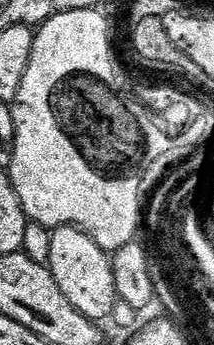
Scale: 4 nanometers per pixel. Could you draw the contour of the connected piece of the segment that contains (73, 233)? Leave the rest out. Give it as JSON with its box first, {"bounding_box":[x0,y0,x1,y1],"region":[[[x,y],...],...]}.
{"bounding_box":[48,225,119,319],"region":[[[60,225],[52,230],[52,234],[48,266],[55,275],[55,283],[59,283],[59,291],[63,291],[63,295],[71,299],[71,307],[78,309],[85,317],[102,319],[101,317],[111,316],[113,308],[118,308],[119,302],[110,254],[76,225]]]}

